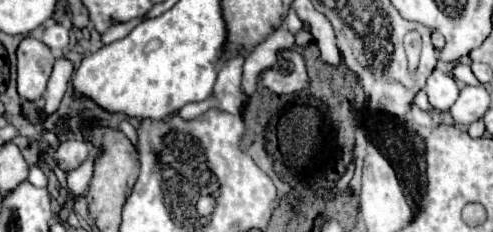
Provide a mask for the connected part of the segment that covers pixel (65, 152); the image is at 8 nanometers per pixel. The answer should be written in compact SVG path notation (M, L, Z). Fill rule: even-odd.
M65 140L65 142L61 142L59 150L55 152L55 158L63 170L71 172L87 159L89 150L90 146L84 141Z

